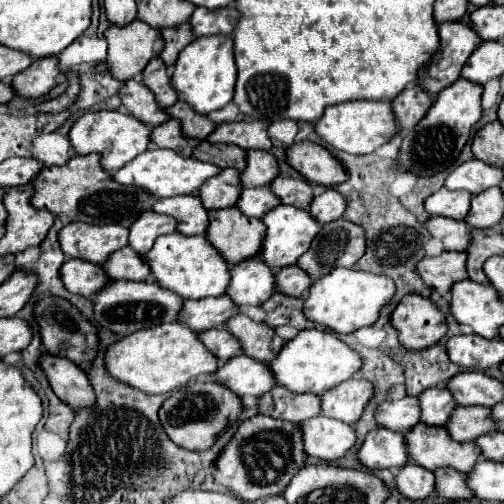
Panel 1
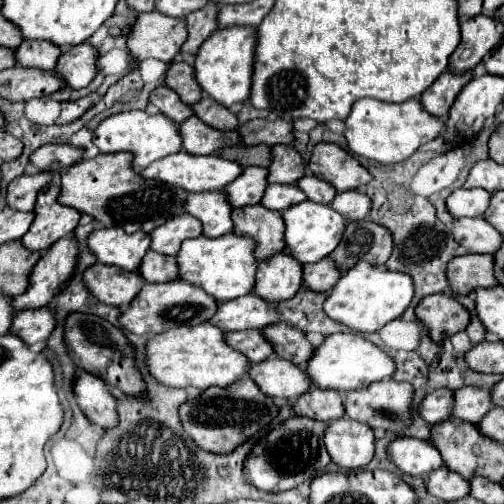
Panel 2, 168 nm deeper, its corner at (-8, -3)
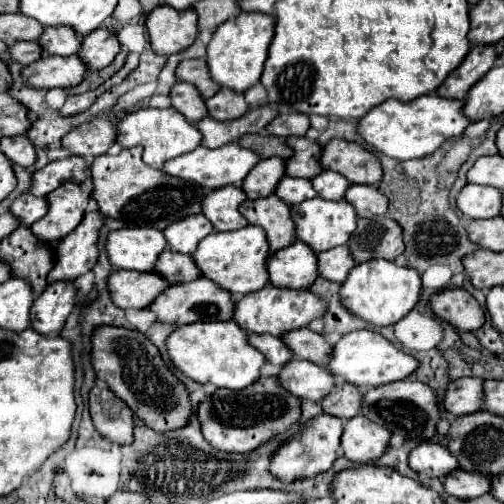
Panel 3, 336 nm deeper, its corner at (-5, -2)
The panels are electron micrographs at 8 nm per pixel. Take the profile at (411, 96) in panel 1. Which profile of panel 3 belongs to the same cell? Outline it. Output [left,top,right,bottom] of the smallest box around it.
[437,45,497,99]

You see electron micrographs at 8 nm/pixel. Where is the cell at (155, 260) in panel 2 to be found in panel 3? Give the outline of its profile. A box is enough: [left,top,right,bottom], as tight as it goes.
[155,251,201,285]

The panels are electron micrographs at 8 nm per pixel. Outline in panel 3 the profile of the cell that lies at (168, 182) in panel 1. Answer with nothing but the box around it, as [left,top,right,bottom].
[165,143,261,189]

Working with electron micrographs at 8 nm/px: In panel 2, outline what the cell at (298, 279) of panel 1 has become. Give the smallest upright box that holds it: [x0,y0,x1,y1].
[304,260,340,292]

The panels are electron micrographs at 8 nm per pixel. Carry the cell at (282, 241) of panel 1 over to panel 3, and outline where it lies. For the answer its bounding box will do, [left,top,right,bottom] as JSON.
[291,197,359,253]

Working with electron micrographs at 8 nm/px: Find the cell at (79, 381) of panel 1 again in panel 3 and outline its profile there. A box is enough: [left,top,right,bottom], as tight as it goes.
[89,385,135,445]

